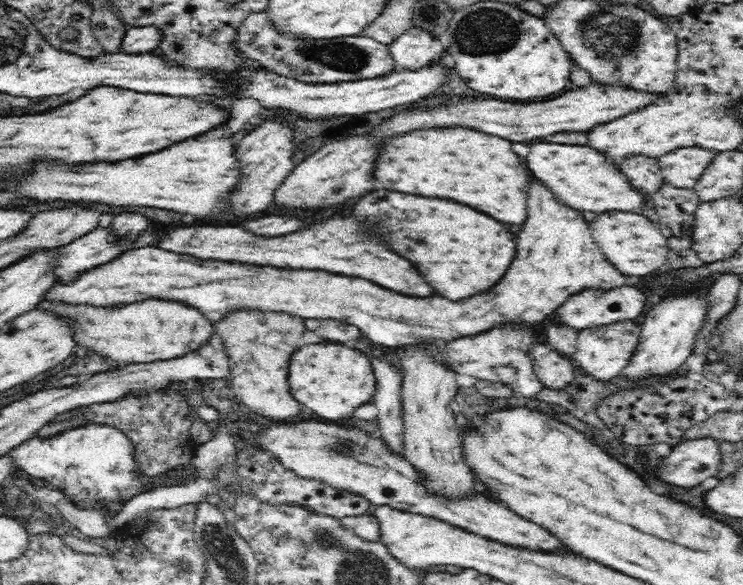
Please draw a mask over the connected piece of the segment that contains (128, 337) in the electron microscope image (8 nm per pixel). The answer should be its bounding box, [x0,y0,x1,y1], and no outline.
[34,297,210,366]

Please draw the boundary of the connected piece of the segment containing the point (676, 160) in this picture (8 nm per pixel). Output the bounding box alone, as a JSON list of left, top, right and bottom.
[660,146,718,188]

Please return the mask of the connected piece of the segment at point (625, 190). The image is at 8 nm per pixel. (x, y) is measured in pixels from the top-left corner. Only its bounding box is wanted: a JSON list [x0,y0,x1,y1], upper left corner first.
[524,142,642,214]

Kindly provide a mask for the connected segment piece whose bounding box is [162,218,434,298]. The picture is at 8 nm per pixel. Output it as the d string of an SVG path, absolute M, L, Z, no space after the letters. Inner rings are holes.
M346 218L330 220L316 224L304 232L294 232L282 238L254 238L246 234L242 228L216 228L216 226L198 226L176 230L162 240L162 248L174 252L196 254L200 258L220 258L220 260L242 260L242 262L258 262L272 266L294 266L294 268L320 268L346 276L360 276L380 284L382 288L390 288L398 294L406 296L432 296L434 290L424 282L424 278L410 266L408 260L390 254L388 248L362 240L354 236L356 226Z

